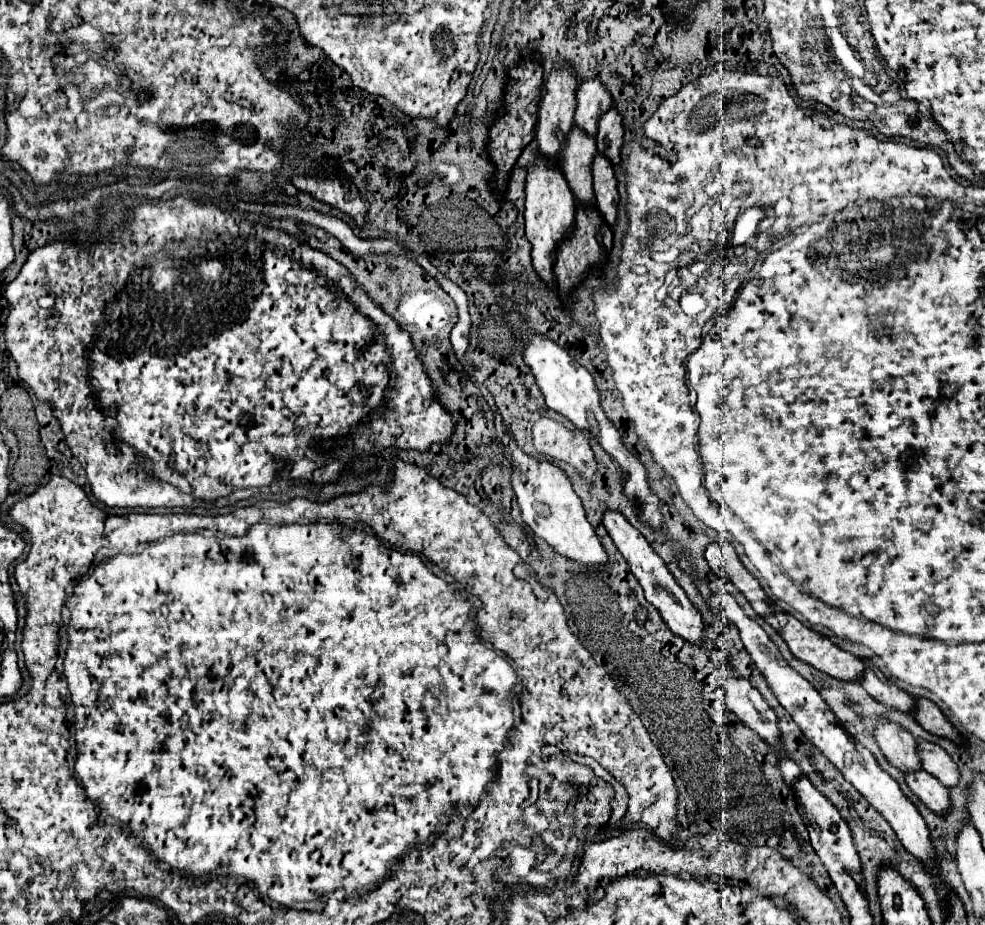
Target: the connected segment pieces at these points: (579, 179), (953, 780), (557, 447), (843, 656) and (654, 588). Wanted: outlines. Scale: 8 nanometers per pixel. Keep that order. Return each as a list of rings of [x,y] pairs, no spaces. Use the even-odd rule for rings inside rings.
[[[573,124],[571,132],[567,134],[567,150],[563,152],[563,174],[579,206],[595,204],[591,176],[591,162],[595,152],[595,138],[587,136],[583,130],[579,130],[577,124]]]
[[[921,742],[919,758],[921,758],[923,770],[927,770],[931,776],[935,776],[943,786],[955,788],[959,784],[959,778],[961,778],[959,768],[941,746],[931,744],[931,742]]]
[[[543,416],[533,424],[533,444],[541,454],[561,458],[575,466],[587,480],[593,480],[597,462],[589,448],[589,440],[581,430],[567,430],[561,422]]]
[[[795,618],[787,622],[787,626],[781,630],[781,636],[799,660],[837,680],[855,682],[865,672],[865,664],[859,658],[837,648],[829,638],[813,632]]]
[[[605,510],[603,512],[603,526],[609,532],[611,540],[615,542],[615,546],[619,548],[619,552],[625,556],[625,560],[627,560],[629,570],[633,572],[633,576],[643,586],[647,602],[651,602],[659,610],[659,614],[661,614],[663,622],[669,626],[669,630],[673,634],[685,638],[691,644],[699,644],[701,638],[703,638],[703,622],[701,622],[699,610],[691,604],[691,600],[687,598],[687,594],[683,592],[683,588],[673,580],[673,576],[667,570],[665,562],[653,552],[651,544],[643,538],[643,534],[637,528],[633,528],[621,512],[615,512],[615,510]]]

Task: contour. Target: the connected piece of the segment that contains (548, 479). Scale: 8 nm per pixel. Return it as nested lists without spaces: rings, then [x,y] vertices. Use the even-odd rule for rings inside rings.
[[[517,450],[515,466],[513,466],[513,488],[517,494],[517,502],[523,512],[525,524],[539,536],[543,538],[557,554],[575,560],[581,566],[607,566],[607,552],[601,546],[593,526],[587,522],[583,504],[579,496],[573,492],[571,482],[567,474],[547,462],[547,460],[537,460],[533,456],[527,456]]]

